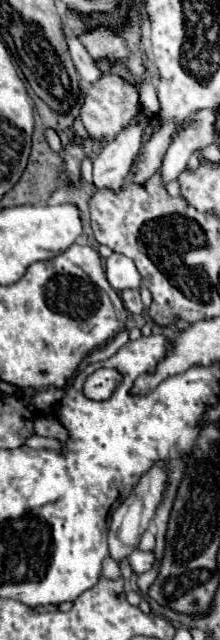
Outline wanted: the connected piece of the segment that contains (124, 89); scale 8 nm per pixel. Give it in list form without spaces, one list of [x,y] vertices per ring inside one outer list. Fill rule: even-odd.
[[[103,74],[103,78],[89,84],[89,88],[85,92],[85,98],[83,98],[79,118],[81,118],[83,126],[87,128],[89,136],[93,136],[93,138],[97,138],[101,142],[111,142],[115,138],[115,134],[121,128],[125,128],[131,122],[131,118],[135,116],[137,100],[139,100],[137,88],[131,82],[123,80],[117,74]]]

